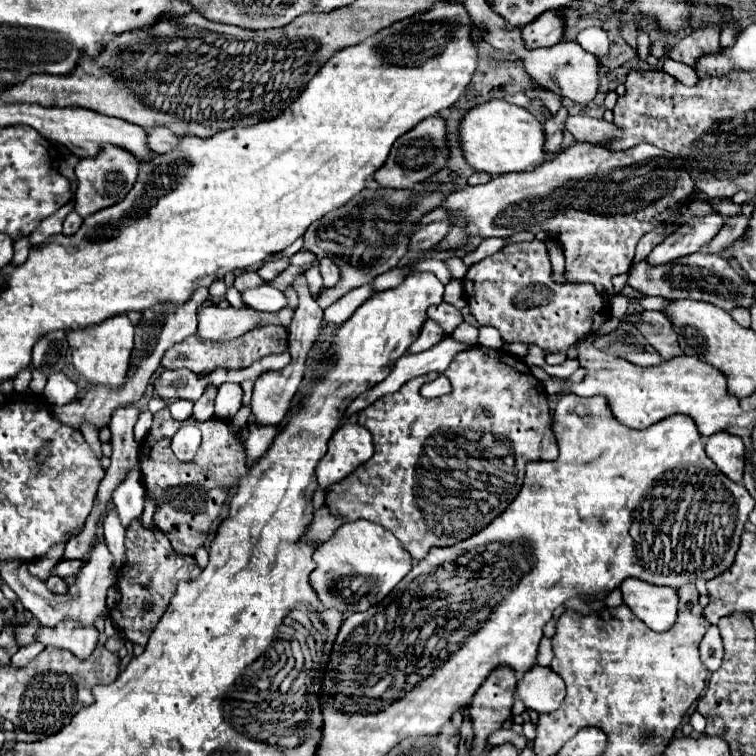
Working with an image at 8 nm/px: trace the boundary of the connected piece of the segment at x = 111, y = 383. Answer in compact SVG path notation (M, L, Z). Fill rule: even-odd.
M125 314L117 318L109 318L107 322L101 322L101 326L89 326L89 330L69 330L67 342L73 352L75 370L89 384L103 384L113 390L123 388L125 380L129 378L127 372L133 352L133 336L135 336L135 326L129 322Z

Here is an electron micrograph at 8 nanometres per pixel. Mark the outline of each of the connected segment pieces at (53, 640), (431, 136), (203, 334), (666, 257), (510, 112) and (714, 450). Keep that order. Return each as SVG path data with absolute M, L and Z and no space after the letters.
M73 620L59 622L55 628L43 626L37 632L37 640L41 640L41 644L69 650L81 660L89 658L89 654L95 650L97 638L99 634L95 626L81 626L79 622L73 622Z
M433 116L433 118L427 118L425 122L421 122L421 126L415 126L413 130L409 130L409 134L403 134L401 138L397 138L385 166L381 166L381 170L377 170L377 174L373 174L373 178L379 182L379 186L411 188L413 184L423 182L423 180L431 178L433 174L437 174L439 170L443 170L449 160L445 124L447 122L441 116Z
M207 306L201 308L197 314L199 320L197 336L203 340L233 340L257 326L267 326L267 324L289 326L293 312L295 310L291 306L285 306L283 310L273 314L257 312L253 308L221 310L219 306Z
M717 214L691 218L651 250L651 254L647 256L649 266L661 266L665 262L673 262L677 258L699 252L721 230L721 226L723 216Z
M489 100L467 112L459 128L461 148L469 166L477 172L491 176L509 172L527 172L545 162L545 132L543 124L525 108L513 106L503 100Z
M713 434L713 438L707 438L705 450L725 476L729 476L733 482L741 482L745 452L741 438L735 434Z

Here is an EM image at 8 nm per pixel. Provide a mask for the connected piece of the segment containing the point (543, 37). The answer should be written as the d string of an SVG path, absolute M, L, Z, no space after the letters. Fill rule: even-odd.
M545 12L529 26L521 28L521 38L525 42L525 48L543 48L553 46L563 40L563 20L559 12Z

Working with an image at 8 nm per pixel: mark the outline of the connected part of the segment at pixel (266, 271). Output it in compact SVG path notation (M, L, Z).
M271 254L263 266L257 270L257 274L263 278L263 280L273 280L277 274L281 274L287 266L289 266L291 258L289 256L283 256L283 254Z

